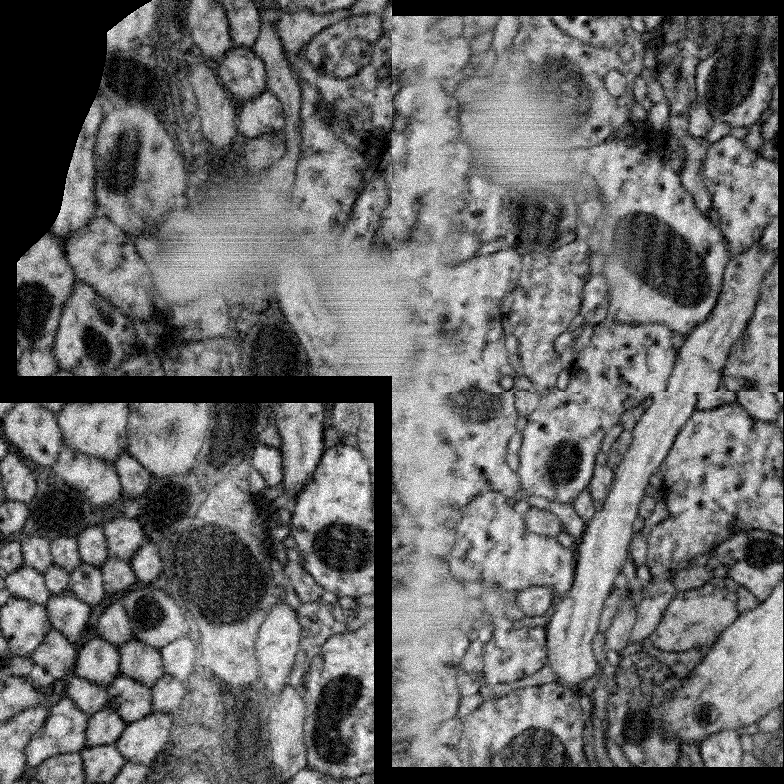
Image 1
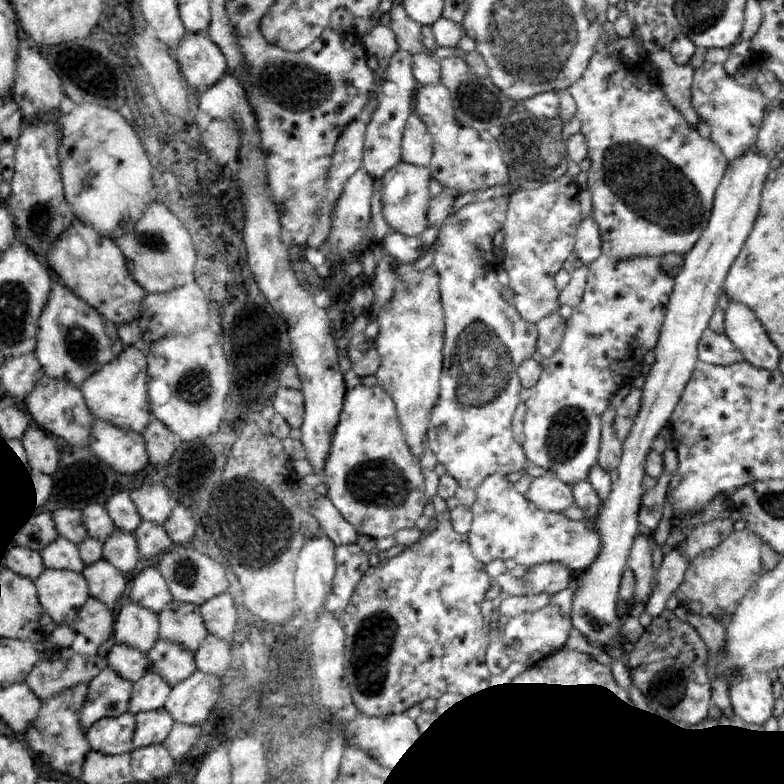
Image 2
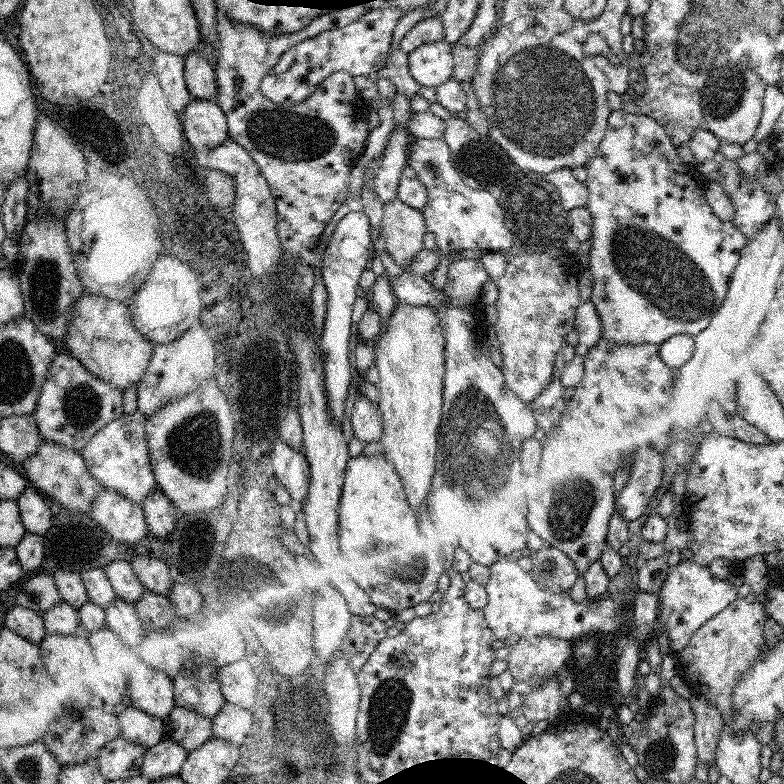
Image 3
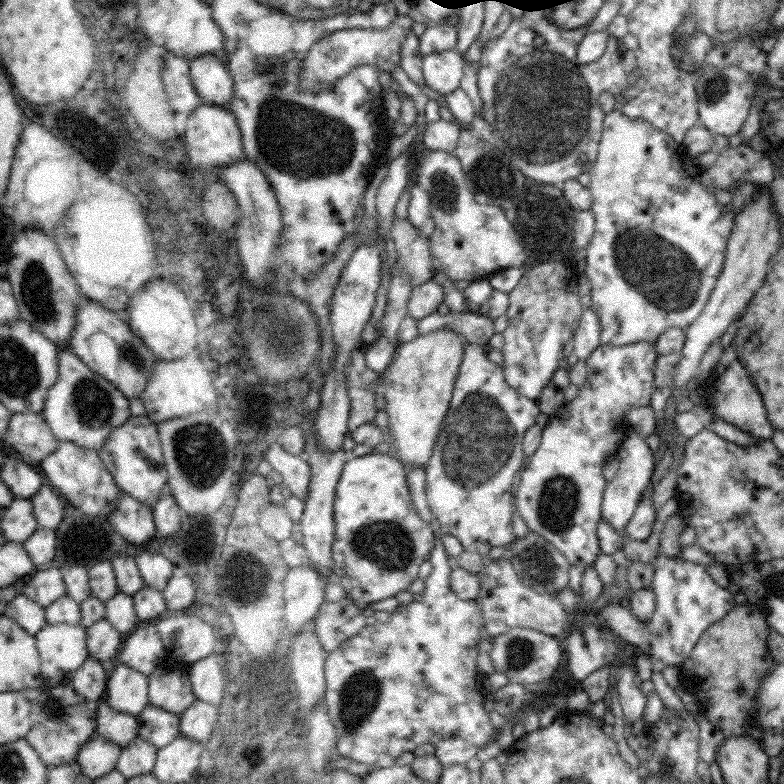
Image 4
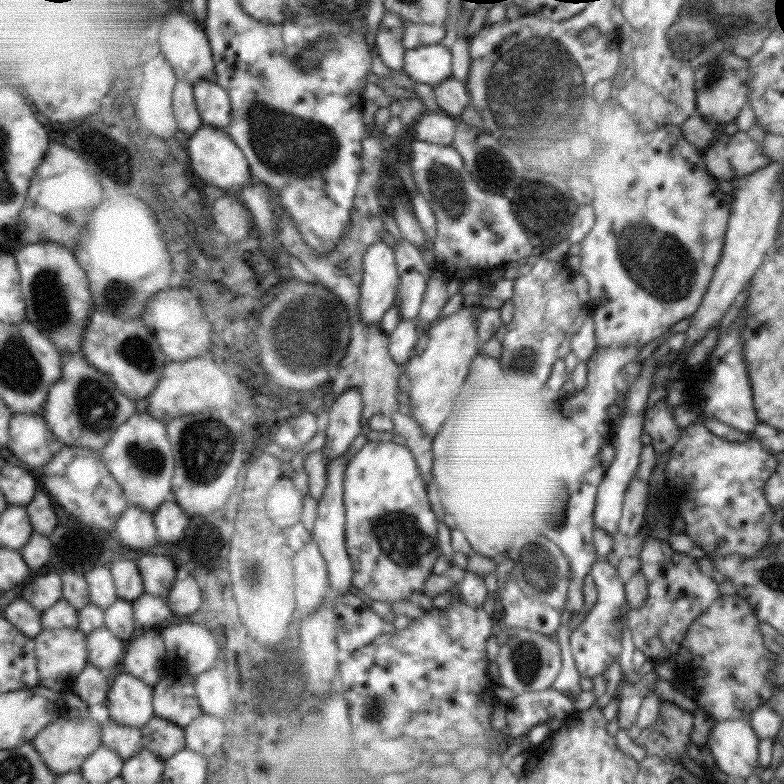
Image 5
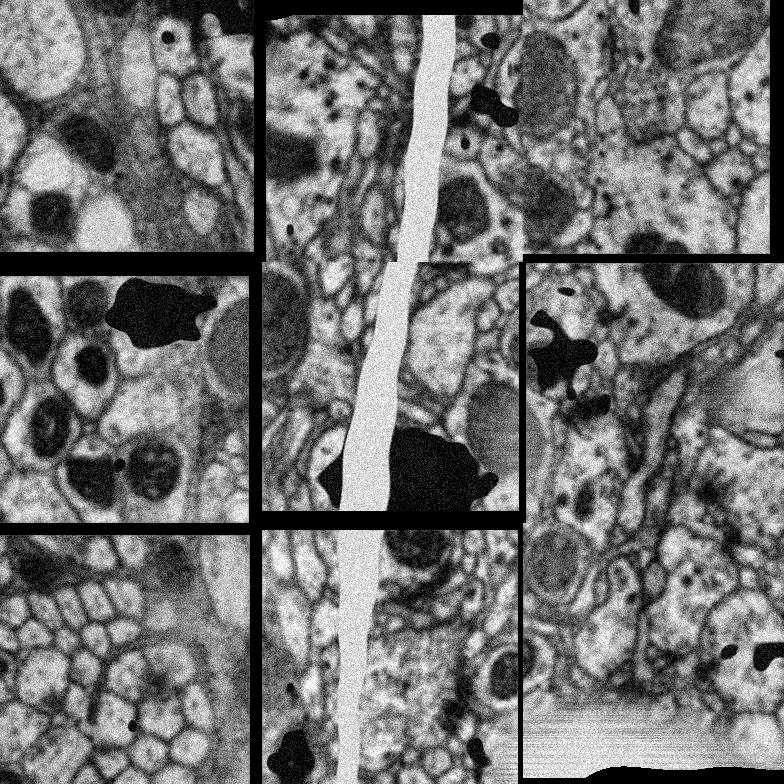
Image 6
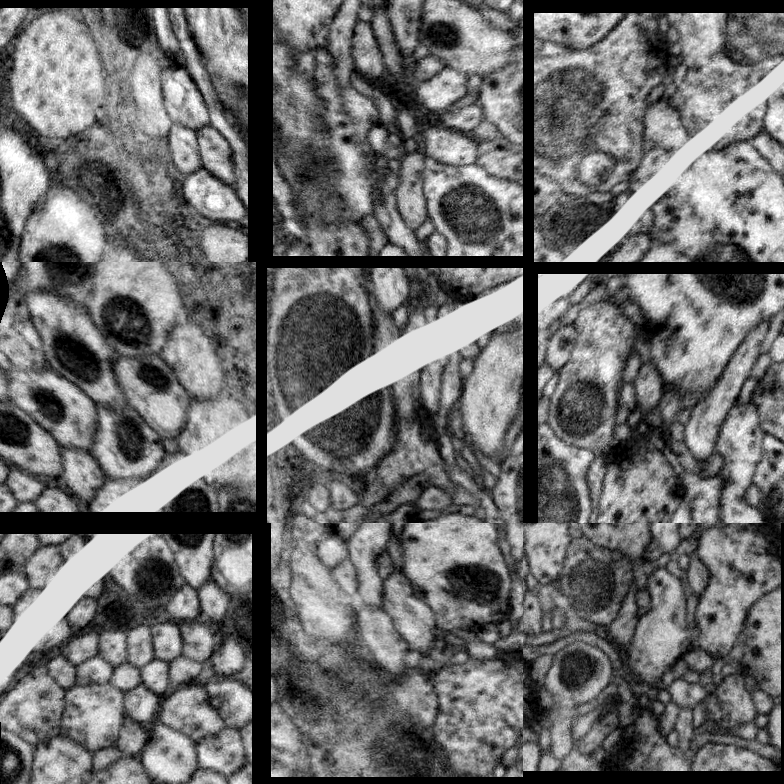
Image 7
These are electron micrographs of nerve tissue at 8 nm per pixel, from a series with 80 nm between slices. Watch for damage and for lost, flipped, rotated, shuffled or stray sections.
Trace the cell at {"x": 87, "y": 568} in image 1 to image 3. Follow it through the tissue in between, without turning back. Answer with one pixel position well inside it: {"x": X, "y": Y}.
{"x": 123, "y": 619}

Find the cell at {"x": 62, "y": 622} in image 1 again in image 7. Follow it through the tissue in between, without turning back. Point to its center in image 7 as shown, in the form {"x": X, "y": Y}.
{"x": 142, "y": 704}

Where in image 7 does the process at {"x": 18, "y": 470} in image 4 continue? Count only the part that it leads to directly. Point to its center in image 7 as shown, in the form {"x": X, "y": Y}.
{"x": 59, "y": 507}

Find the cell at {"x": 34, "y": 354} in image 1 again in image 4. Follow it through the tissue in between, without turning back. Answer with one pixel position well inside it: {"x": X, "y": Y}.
{"x": 31, "y": 435}

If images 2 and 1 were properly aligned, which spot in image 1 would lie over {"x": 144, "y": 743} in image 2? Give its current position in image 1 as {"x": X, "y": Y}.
{"x": 92, "y": 783}

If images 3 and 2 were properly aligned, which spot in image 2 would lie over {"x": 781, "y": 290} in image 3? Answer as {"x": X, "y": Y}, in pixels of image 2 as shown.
{"x": 768, "y": 197}

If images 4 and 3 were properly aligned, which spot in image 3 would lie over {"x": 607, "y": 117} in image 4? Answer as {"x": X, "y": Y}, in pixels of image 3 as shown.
{"x": 608, "y": 116}

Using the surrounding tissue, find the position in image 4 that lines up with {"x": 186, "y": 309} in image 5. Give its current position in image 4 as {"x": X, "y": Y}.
{"x": 170, "y": 312}

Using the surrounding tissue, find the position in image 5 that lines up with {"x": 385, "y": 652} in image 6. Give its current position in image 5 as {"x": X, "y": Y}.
{"x": 399, "y": 650}

